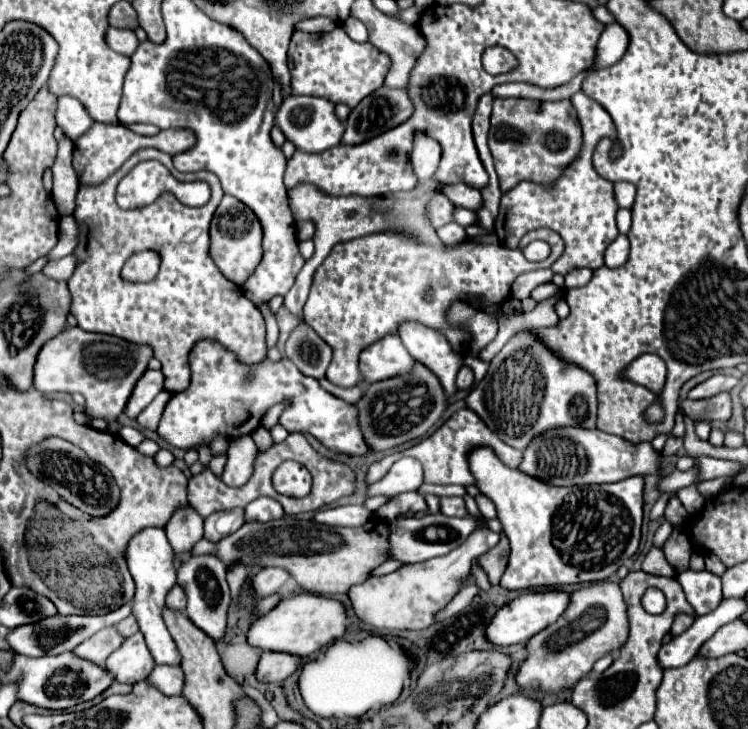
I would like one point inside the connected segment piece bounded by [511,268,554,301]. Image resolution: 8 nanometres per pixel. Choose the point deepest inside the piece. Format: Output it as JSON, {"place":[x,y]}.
{"place":[522,287]}

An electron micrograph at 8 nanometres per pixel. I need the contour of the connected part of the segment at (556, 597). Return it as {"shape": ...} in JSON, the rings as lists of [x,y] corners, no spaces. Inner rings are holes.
{"shape":[[[547,591],[547,593],[521,593],[517,599],[513,599],[509,605],[497,611],[495,619],[487,627],[487,639],[495,645],[515,645],[515,643],[525,643],[545,627],[553,625],[559,615],[567,609],[569,605],[569,593],[565,591]]]}

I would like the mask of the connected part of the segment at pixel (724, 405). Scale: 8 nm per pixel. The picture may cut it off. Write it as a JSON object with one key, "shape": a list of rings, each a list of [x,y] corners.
{"shape":[[[719,393],[715,397],[709,399],[701,399],[701,401],[691,401],[685,399],[679,403],[679,407],[691,417],[693,421],[727,421],[731,417],[731,397],[729,393]]]}

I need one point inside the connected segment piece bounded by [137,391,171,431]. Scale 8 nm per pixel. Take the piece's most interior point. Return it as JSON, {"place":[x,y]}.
{"place":[149,419]}

